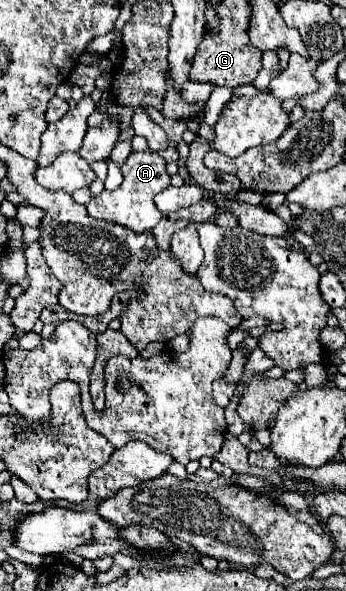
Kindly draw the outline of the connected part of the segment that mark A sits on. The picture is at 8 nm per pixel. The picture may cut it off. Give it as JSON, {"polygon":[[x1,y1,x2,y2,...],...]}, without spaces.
{"polygon":[[146,149,146,151,130,153,130,157,120,169,124,175,122,185,114,191,102,191,100,195,92,197,90,203,86,203,90,217,104,217,106,221,114,221,138,233,154,229,162,219,162,213,154,205,154,197,170,185,170,175,166,173,166,161,160,157,160,153]]}

